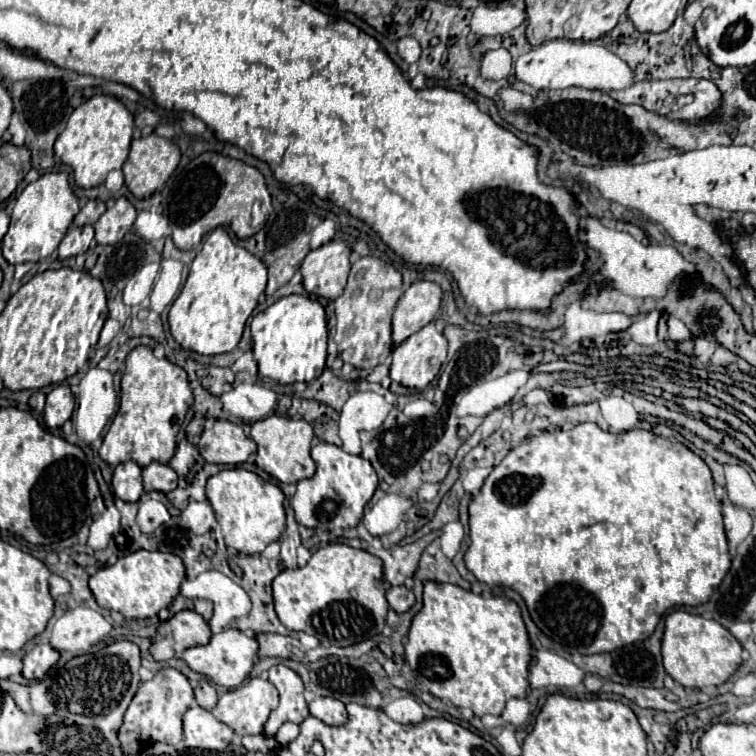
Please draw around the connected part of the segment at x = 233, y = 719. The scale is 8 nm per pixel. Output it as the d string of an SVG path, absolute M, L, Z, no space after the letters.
M250 679L240 687L220 693L212 715L232 727L236 735L258 735L270 715L278 707L278 691L266 679Z

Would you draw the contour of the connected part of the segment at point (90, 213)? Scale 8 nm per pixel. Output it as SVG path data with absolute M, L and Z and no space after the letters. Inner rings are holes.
M90 199L80 213L74 217L74 225L76 227L84 227L84 225L92 225L94 221L98 221L98 217L106 211L106 205L100 199Z

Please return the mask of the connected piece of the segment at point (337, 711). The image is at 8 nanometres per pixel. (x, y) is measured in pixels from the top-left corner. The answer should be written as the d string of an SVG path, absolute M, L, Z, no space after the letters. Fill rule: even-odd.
M316 697L314 701L308 703L308 709L310 709L310 715L324 721L326 725L344 725L348 719L344 703L332 697Z

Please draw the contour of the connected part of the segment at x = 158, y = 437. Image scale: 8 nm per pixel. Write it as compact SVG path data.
M150 347L132 349L126 357L126 369L122 373L120 407L118 407L118 413L116 413L108 433L104 435L104 443L100 447L100 457L108 465L124 463L128 459L136 461L140 467L146 467L152 461L168 463L176 451L176 435L178 435L182 421L184 421L188 409L192 407L192 403L194 403L194 395L192 395L192 389L188 385L186 371L182 367L170 363L168 359L156 359Z

